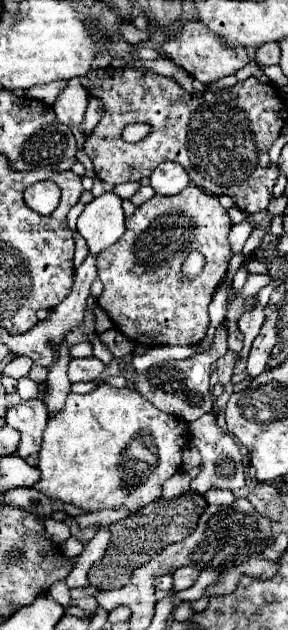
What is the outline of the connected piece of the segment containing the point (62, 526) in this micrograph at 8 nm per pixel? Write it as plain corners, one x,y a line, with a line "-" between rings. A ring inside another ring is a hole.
46,518
44,526
56,546
64,546
64,542
70,538
70,528
66,526
66,522
56,522
54,518

